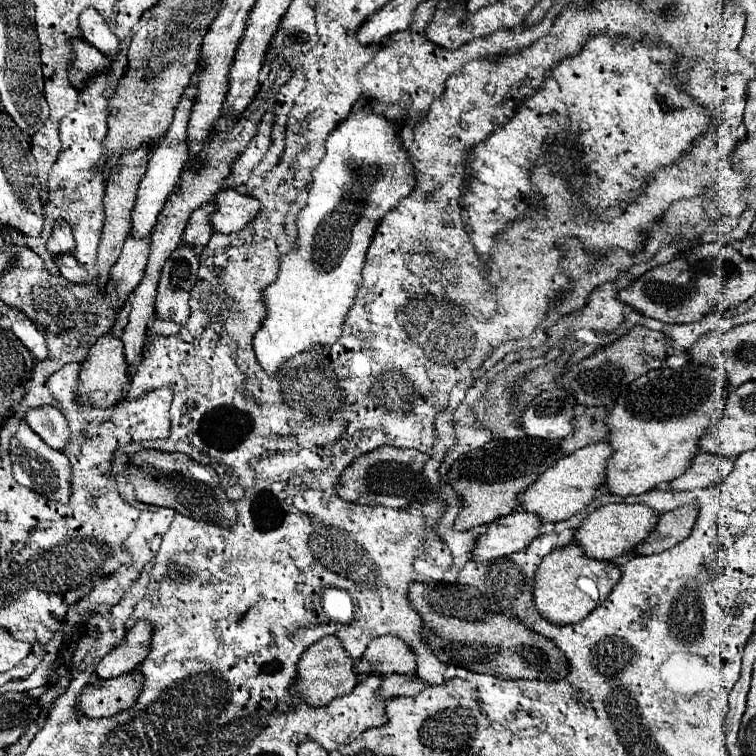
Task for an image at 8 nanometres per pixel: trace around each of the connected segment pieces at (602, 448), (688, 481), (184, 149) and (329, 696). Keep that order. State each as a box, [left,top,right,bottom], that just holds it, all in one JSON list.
[[518,441,610,523],[668,453,734,491],[130,75,196,235],[290,635,356,707]]

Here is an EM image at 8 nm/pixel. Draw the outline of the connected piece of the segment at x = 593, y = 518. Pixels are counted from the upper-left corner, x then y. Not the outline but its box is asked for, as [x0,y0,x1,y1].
[572,503,658,561]

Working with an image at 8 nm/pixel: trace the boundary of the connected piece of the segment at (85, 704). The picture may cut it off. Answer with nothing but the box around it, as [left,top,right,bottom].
[78,671,142,717]

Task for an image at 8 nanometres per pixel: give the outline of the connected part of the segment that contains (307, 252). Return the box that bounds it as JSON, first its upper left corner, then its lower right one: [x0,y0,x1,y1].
[252,105,414,375]

